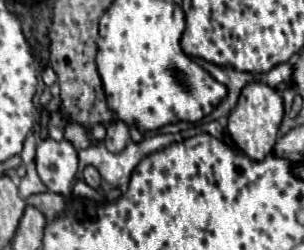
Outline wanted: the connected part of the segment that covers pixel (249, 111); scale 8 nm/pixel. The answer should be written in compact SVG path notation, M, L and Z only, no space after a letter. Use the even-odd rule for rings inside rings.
M251 82L251 84L247 84L247 88L243 88L241 98L229 116L227 132L233 138L233 142L237 144L237 148L241 148L251 160L259 162L259 160L267 158L269 154L273 154L281 120L283 120L283 100L277 94L277 90L267 88L267 84Z

